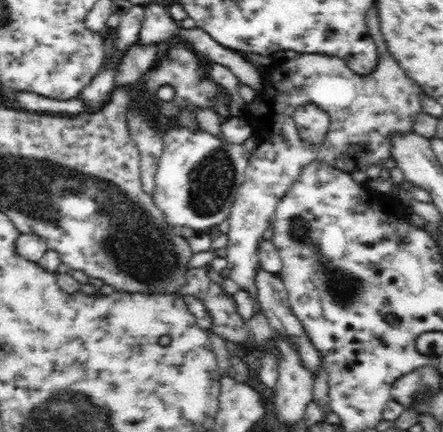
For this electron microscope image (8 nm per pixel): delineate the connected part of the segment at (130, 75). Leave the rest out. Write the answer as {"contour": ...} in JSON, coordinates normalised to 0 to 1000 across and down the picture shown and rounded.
{"contour":[[[354,102],[296,106],[266,155],[257,208],[309,190],[354,137]]]}

